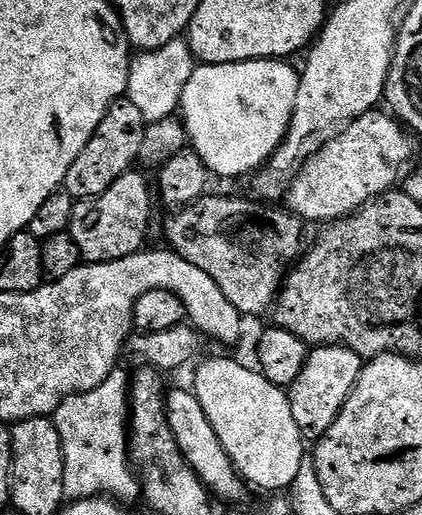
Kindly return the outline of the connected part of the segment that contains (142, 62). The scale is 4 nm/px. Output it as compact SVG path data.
M188 39L167 42L154 52L141 52L132 57L129 66L129 91L127 98L135 102L146 125L163 122L178 115L183 90L195 67L195 53L189 49Z

